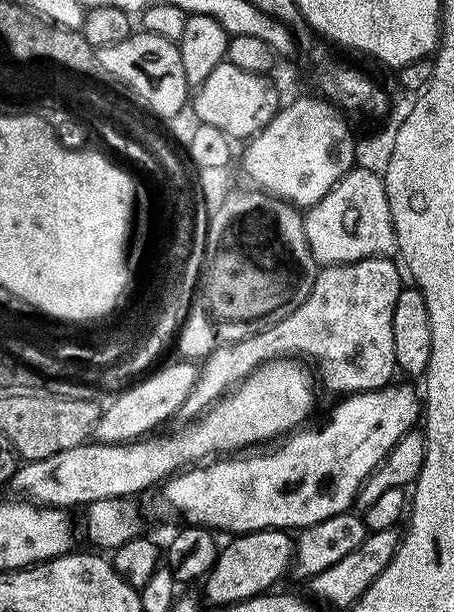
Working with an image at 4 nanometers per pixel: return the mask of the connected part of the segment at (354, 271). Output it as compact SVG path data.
M371 256L353 264L321 267L306 302L302 302L298 310L286 314L286 318L255 336L236 344L225 344L203 357L199 376L185 400L183 415L199 417L253 370L277 358L316 360L323 387L325 384L330 391L339 394L389 387L394 380L392 375L398 372L394 358L394 306L402 287L402 268L393 260L388 256Z

